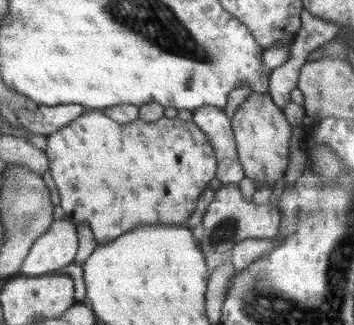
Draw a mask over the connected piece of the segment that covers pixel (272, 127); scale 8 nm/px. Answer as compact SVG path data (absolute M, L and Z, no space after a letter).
M251 91L229 121L244 177L253 179L254 187L260 187L264 183L273 185L279 177L284 175L287 161L289 161L288 146L291 127L281 109L271 101L268 93Z

